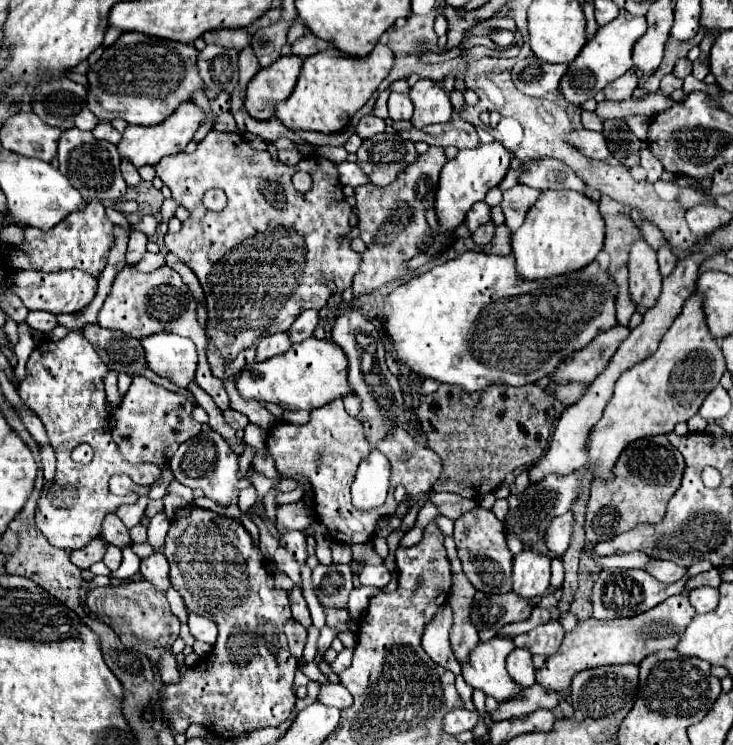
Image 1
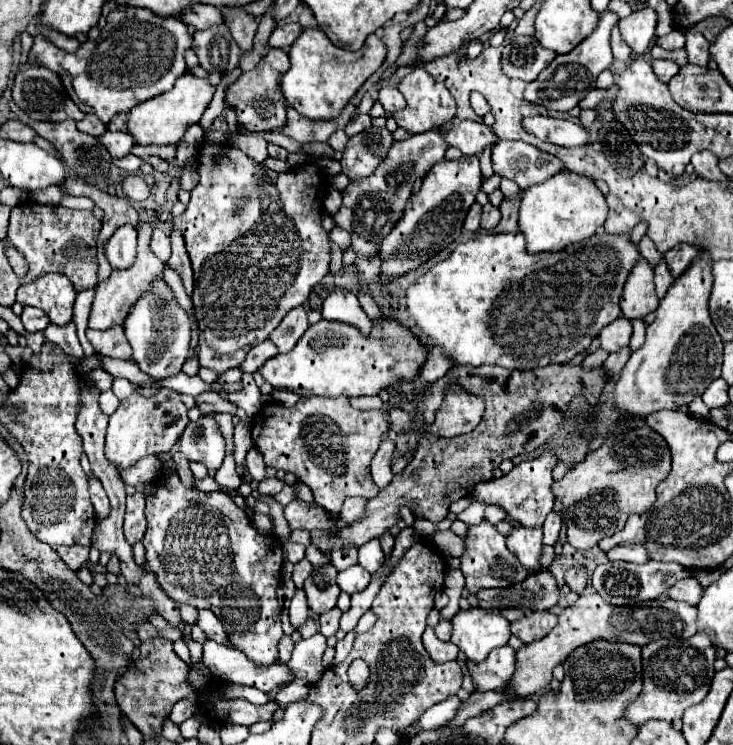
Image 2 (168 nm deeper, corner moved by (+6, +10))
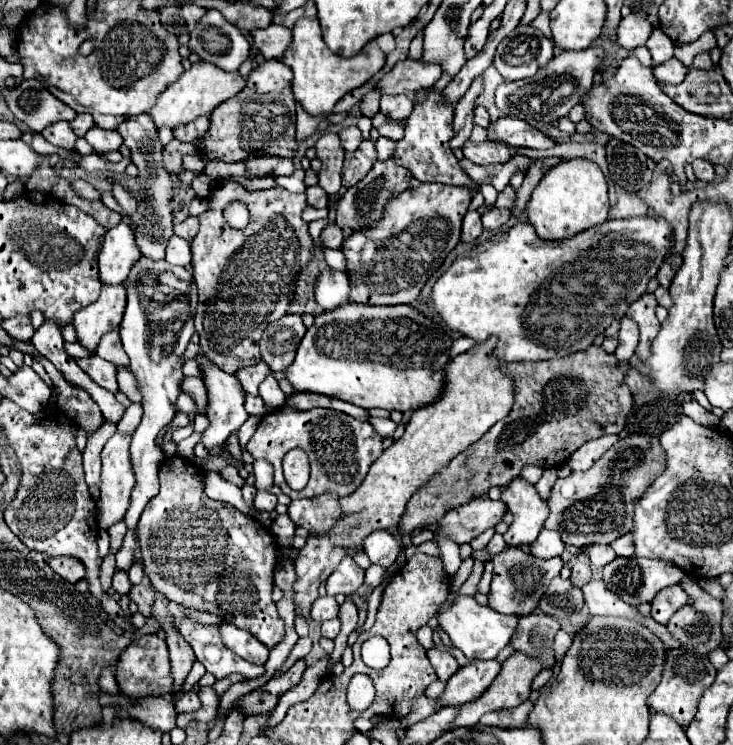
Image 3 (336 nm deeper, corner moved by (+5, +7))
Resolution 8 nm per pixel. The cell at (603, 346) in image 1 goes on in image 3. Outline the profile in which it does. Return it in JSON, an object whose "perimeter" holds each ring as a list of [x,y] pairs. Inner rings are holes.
{"perimeter":[[[622,318],[622,326],[618,332],[618,348],[616,348],[616,358],[622,362],[628,362],[630,356],[634,354],[636,346],[638,346],[638,324],[634,324],[634,320],[630,318]]]}

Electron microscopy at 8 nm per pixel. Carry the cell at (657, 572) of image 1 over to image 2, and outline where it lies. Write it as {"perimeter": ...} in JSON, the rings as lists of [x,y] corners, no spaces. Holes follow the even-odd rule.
{"perimeter":[[[623,545],[623,547],[611,549],[607,557],[611,561],[631,561],[631,563],[647,563],[651,559],[649,551],[645,551],[641,545]]]}

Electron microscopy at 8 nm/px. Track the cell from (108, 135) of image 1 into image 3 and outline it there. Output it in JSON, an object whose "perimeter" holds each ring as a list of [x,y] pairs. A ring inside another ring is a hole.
{"perimeter":[[[78,114],[72,122],[70,122],[70,126],[72,126],[72,130],[74,130],[74,134],[76,136],[84,136],[92,126],[94,126],[94,120],[92,120],[92,116],[90,114]]]}

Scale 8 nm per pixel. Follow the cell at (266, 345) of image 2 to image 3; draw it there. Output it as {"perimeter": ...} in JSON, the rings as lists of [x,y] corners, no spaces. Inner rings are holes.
{"perimeter":[[[258,362],[256,366],[248,366],[248,368],[238,370],[236,378],[240,380],[240,384],[246,390],[246,394],[256,396],[258,394],[258,386],[264,382],[264,378],[268,376],[268,372],[270,372],[270,368],[264,362]]]}

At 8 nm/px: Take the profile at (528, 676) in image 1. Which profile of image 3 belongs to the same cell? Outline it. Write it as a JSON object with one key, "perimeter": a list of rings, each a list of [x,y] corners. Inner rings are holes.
{"perimeter":[[[472,660],[468,666],[462,666],[448,682],[444,692],[440,694],[442,706],[462,706],[472,702],[484,694],[484,690],[492,684],[492,680],[500,672],[500,662],[496,660]]]}

